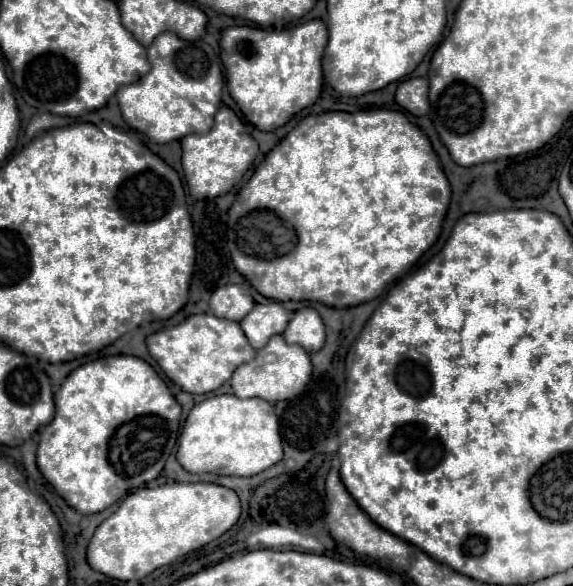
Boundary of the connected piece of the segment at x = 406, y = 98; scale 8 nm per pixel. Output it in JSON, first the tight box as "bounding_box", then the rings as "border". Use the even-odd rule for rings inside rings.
{"bounding_box":[395,78,429,116],"border":[[[407,78],[397,86],[395,100],[413,116],[425,116],[429,112],[427,92],[429,92],[427,78]]]}

